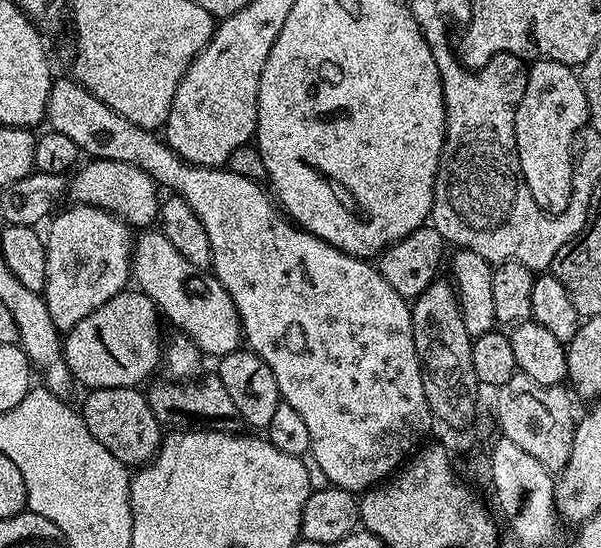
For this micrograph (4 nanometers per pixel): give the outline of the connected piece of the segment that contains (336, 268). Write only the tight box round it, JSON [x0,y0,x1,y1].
[45,77,435,492]

